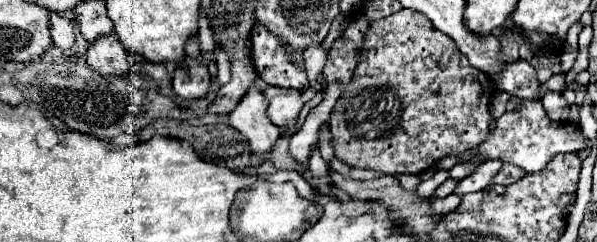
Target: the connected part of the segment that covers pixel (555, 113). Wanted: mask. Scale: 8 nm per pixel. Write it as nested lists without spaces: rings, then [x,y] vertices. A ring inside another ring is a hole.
[[[547,91],[545,97],[541,99],[541,103],[552,121],[563,121],[565,119],[563,115],[569,115],[569,105],[567,105],[565,97],[557,91]]]

